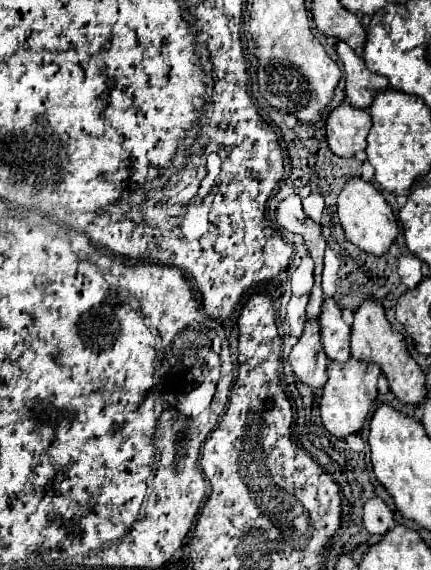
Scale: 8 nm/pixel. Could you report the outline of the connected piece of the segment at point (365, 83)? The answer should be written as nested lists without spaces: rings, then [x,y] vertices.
[[[337,42],[337,54],[345,70],[345,80],[347,80],[345,92],[347,92],[349,104],[355,108],[367,110],[373,104],[375,94],[381,90],[387,90],[389,80],[385,76],[371,72],[363,64],[363,60],[359,60],[355,50],[351,50],[345,42]]]

